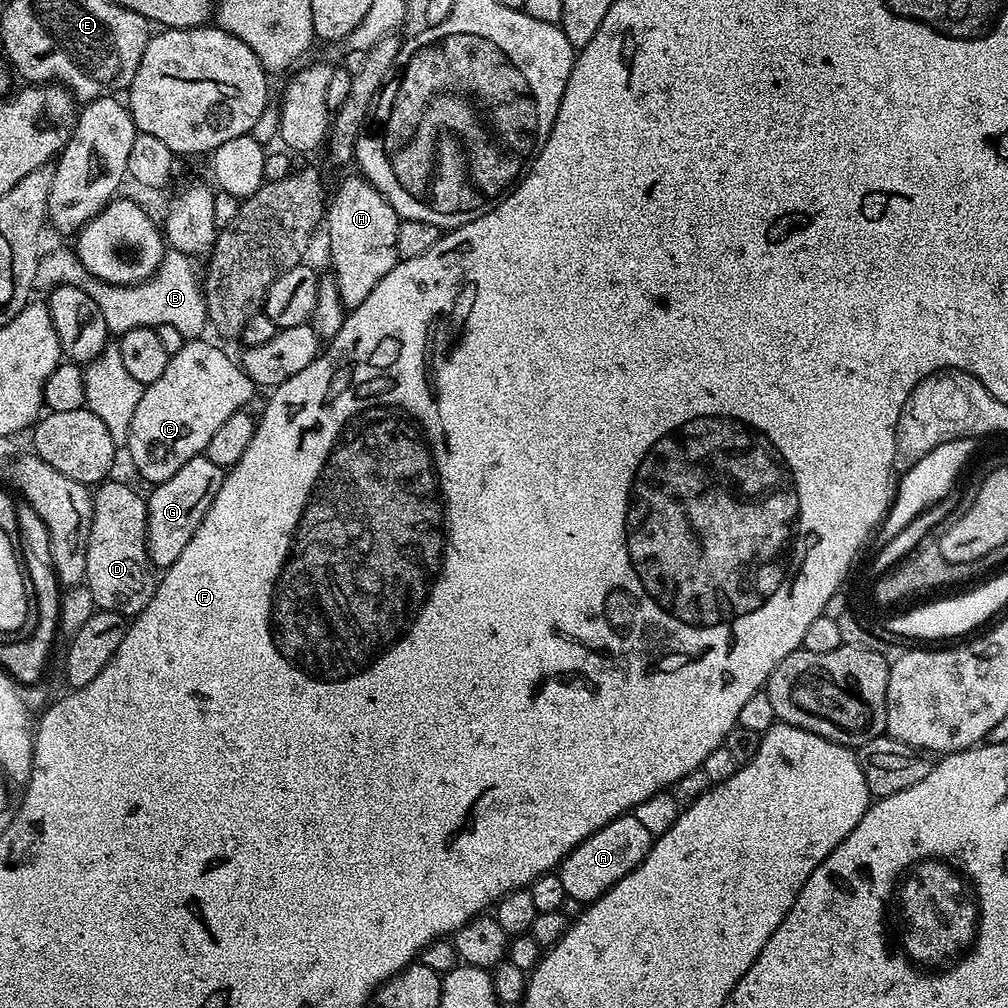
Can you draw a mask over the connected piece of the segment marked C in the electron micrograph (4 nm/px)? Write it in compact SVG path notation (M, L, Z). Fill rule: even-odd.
M208 338L201 339L185 339L182 350L171 353L169 365L163 372L162 376L158 378L153 384L147 385L142 394L142 398L138 400L138 410L134 412L134 422L130 424L130 434L128 435L128 442L126 445L126 451L128 456L132 459L132 464L136 467L136 472L144 480L149 480L149 485L155 486L166 482L166 478L174 478L174 474L178 474L178 470L182 470L182 466L186 466L186 462L190 462L190 458L199 456L204 453L206 446L210 442L210 438L214 438L214 434L217 430L223 426L223 424L229 420L236 412L243 412L249 407L248 403L252 400L252 395L258 392L257 385L253 384L244 372L243 367L239 363L236 364L219 348L216 344L211 344Z

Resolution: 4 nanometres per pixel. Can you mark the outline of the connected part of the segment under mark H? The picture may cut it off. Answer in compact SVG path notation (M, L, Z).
M359 174L348 176L330 196L330 203L326 211L326 228L328 226L328 248L332 251L332 264L336 267L334 279L340 290L340 297L345 309L351 310L362 306L378 282L394 270L398 262L398 249L400 246L400 215L390 206L390 202L365 178Z

